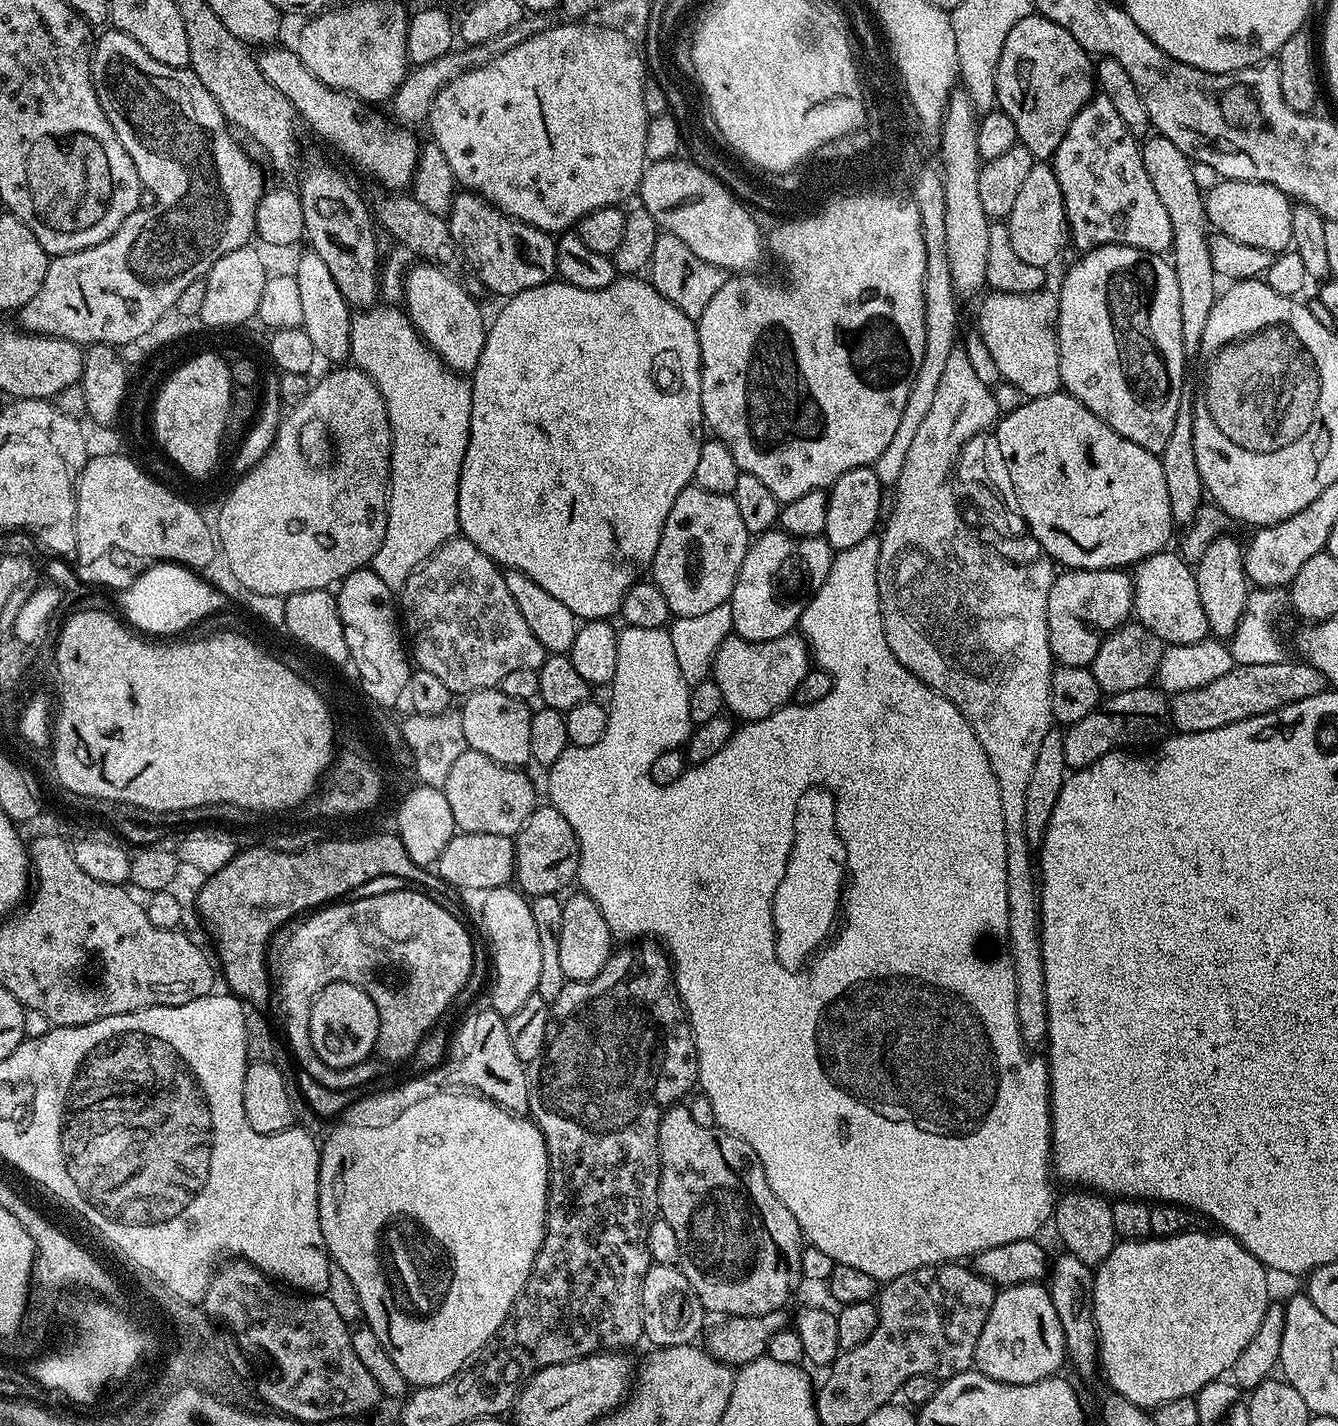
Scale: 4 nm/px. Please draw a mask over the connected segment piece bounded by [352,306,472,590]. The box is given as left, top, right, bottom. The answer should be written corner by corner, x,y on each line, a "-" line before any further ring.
369,307
352,321
352,331
358,332
352,352
360,356
355,364
378,386
386,402
388,421
392,431
392,467
388,494
388,525
382,546
374,554
370,565
373,572
394,590
404,587
406,578
425,560
457,535
458,482
462,474
462,458
470,438
472,413
472,385
461,373
453,372
416,331
407,311
396,308

